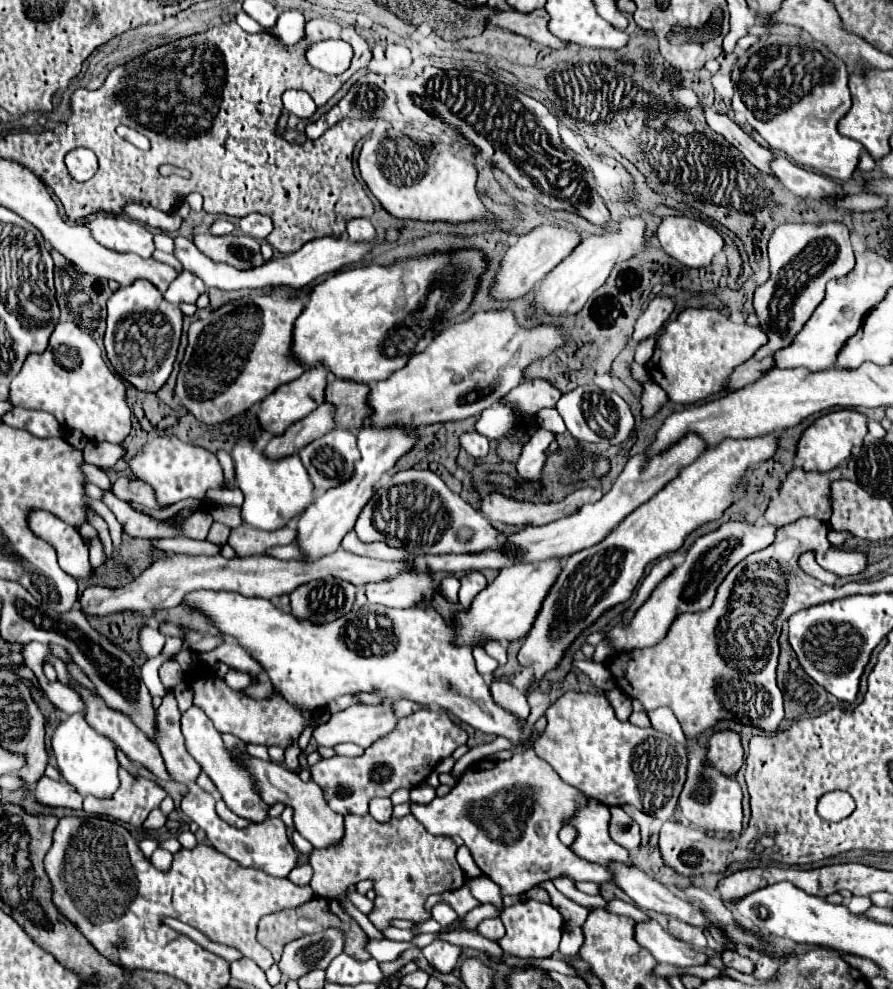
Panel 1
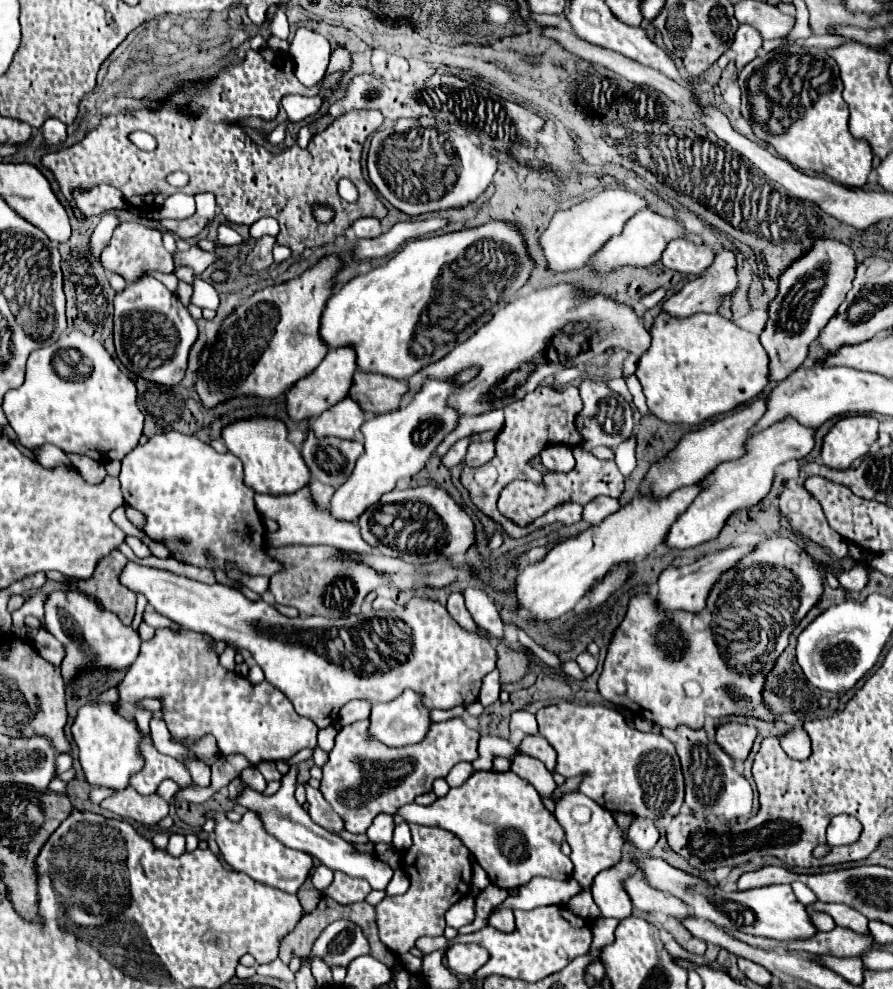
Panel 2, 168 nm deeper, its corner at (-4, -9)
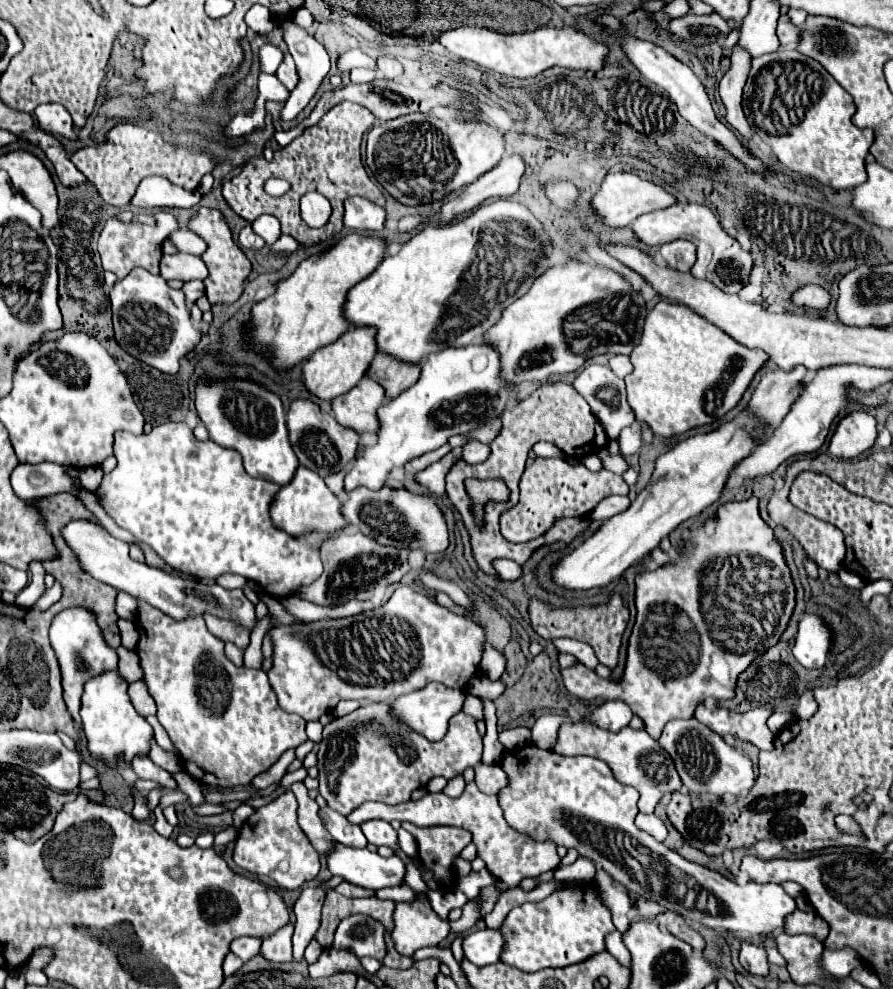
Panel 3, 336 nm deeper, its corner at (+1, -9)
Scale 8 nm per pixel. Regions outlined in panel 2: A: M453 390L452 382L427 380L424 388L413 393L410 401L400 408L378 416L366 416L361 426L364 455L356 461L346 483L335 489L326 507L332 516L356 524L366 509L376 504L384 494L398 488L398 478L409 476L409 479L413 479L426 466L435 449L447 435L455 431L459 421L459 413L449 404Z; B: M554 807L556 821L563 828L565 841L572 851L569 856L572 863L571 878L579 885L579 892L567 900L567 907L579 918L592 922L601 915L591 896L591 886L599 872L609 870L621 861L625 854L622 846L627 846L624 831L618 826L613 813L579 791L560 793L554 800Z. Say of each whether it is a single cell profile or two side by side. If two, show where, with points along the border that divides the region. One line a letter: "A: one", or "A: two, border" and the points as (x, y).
A: one
B: one

